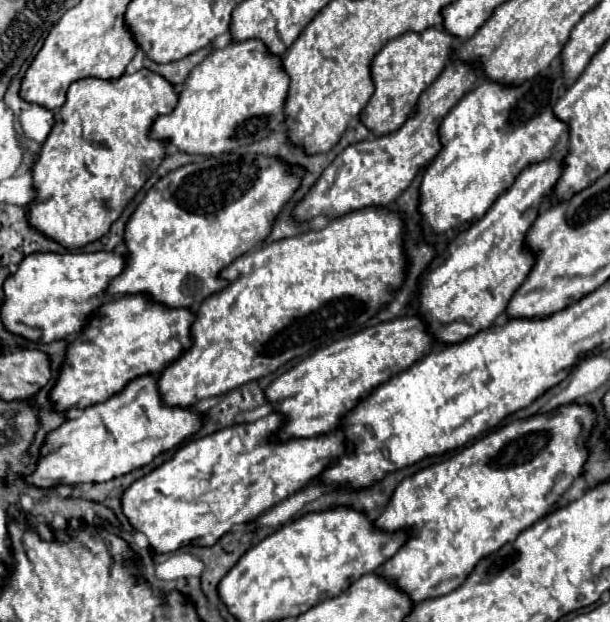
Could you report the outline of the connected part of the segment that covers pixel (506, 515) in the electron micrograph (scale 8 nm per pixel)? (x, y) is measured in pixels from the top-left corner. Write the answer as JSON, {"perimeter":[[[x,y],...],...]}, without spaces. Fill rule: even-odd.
{"perimeter":[[[562,405],[552,413],[534,415],[524,421],[512,421],[498,431],[492,431],[476,443],[464,447],[450,459],[418,471],[414,477],[404,479],[392,493],[388,507],[374,521],[380,531],[396,533],[402,529],[408,541],[380,567],[380,577],[404,591],[412,603],[442,597],[472,573],[476,561],[488,557],[508,541],[514,541],[520,531],[532,527],[542,519],[560,495],[582,473],[586,459],[586,443],[580,443],[580,433],[588,435],[594,427],[594,413],[588,405]]]}

